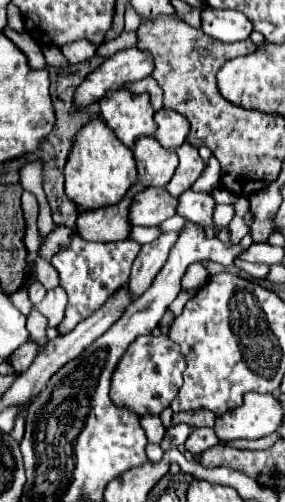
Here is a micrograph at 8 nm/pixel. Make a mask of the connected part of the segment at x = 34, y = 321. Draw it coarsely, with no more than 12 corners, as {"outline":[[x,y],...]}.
{"outline":[[34,307],[26,322],[40,352],[48,343],[47,319]]}

